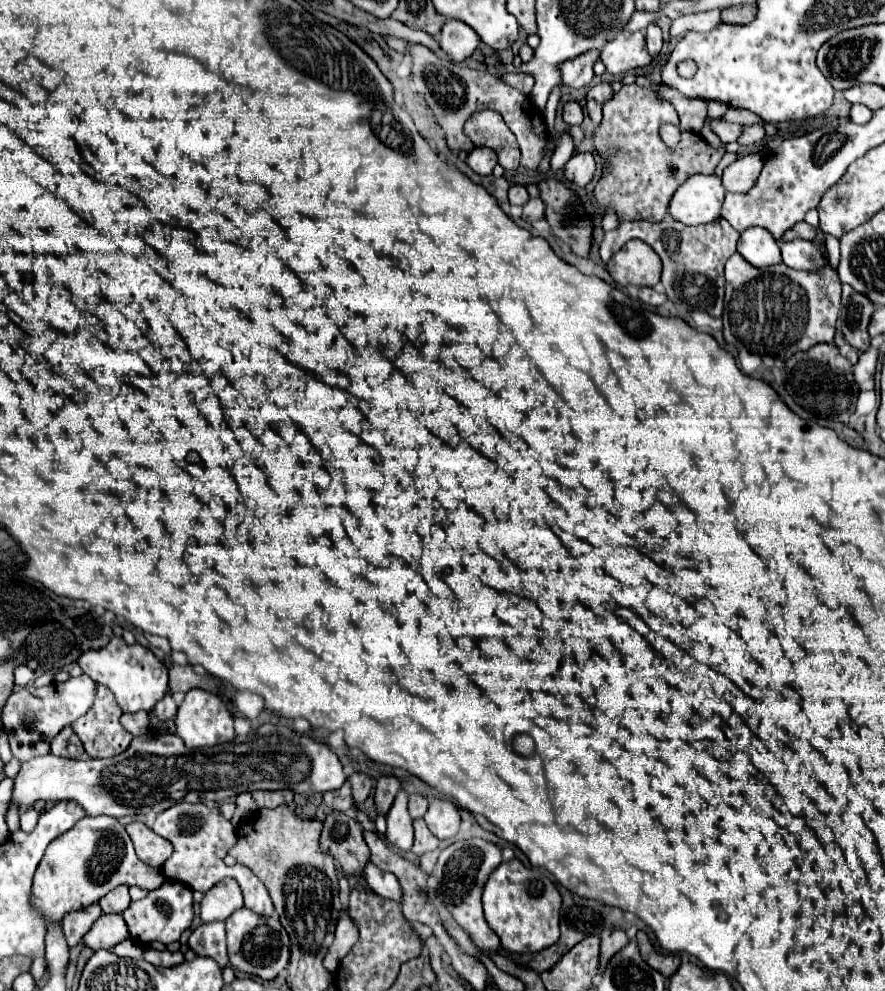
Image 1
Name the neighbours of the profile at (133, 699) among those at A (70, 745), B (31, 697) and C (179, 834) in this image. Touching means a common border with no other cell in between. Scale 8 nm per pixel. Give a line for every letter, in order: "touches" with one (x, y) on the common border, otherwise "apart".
A: apart
B: touches (91, 678)
C: apart

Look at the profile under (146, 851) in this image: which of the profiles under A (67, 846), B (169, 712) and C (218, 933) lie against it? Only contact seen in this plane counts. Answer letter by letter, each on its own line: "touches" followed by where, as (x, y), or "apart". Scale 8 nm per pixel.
A: touches (135, 852)
B: apart
C: apart

